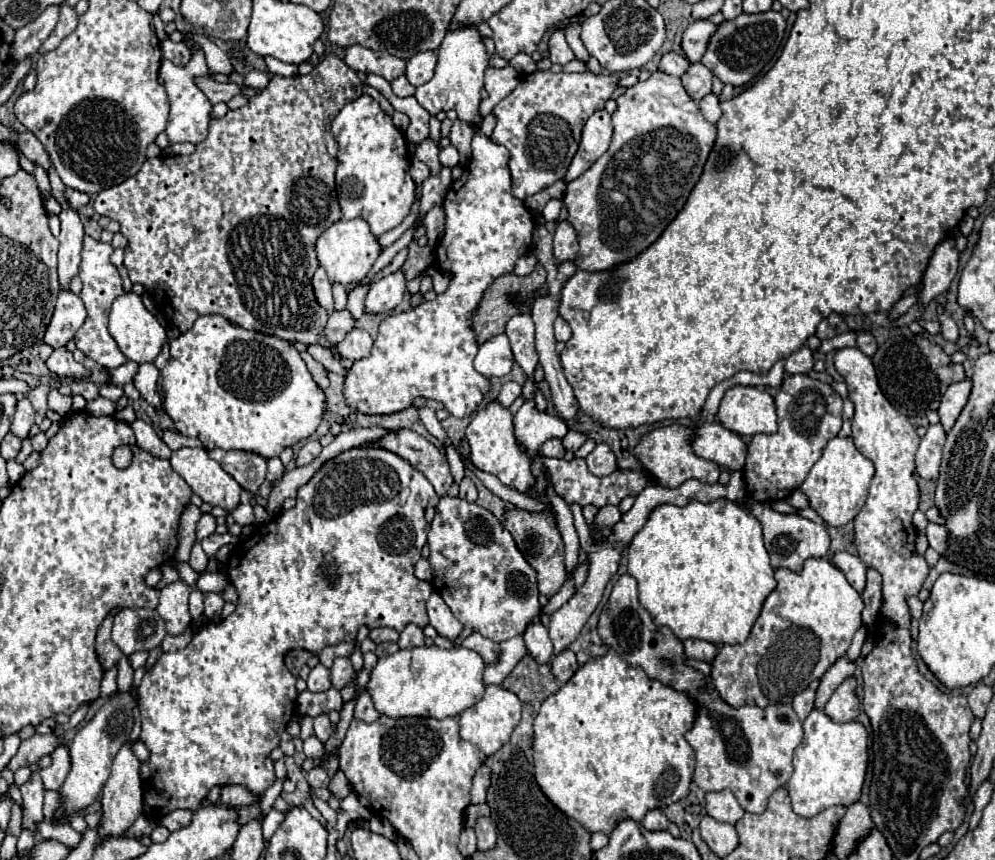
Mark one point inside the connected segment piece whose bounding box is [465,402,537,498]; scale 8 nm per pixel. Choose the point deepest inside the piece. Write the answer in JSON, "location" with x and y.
{"location":[494,450]}

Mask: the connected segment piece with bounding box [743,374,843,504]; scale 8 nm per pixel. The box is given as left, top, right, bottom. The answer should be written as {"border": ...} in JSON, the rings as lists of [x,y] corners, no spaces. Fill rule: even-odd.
{"border":[[[807,374],[787,376],[775,396],[775,406],[779,430],[771,436],[753,436],[743,468],[745,492],[761,504],[783,500],[799,488],[811,466],[821,458],[827,442],[839,434],[843,424],[841,396],[829,384],[813,380]]]}

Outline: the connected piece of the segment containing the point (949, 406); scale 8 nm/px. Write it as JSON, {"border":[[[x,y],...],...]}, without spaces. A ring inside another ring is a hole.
{"border":[[[965,378],[957,384],[951,384],[947,388],[947,392],[943,394],[943,400],[941,400],[941,406],[939,406],[939,416],[941,416],[941,424],[945,430],[951,430],[957,416],[961,414],[963,406],[967,404],[969,400],[969,394],[971,394],[971,380]]]}

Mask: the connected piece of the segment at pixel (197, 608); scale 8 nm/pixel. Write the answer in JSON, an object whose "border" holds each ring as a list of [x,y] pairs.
{"border":[[[193,590],[193,592],[191,592],[189,610],[191,610],[193,620],[197,620],[197,618],[203,614],[203,592],[199,592],[199,590]]]}

